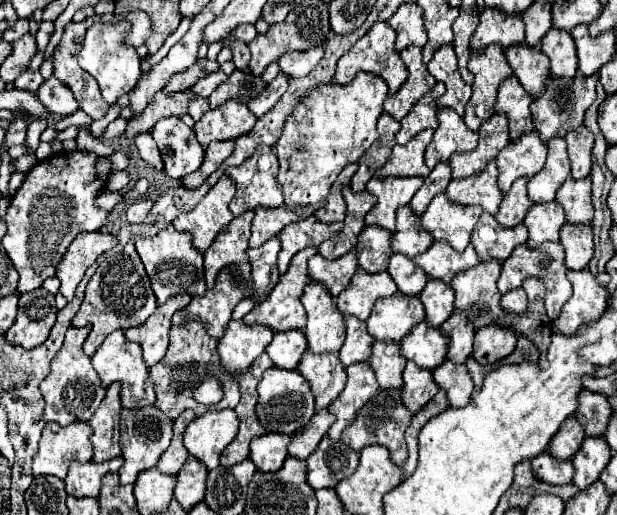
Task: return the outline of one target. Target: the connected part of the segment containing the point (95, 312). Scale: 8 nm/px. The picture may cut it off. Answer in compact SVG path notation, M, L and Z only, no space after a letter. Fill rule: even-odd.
M134 242L124 246L124 252L102 262L86 286L84 302L72 320L72 326L92 324L92 332L84 342L86 356L92 356L104 338L114 330L128 330L146 322L146 318L156 310L156 296L150 288L150 280L138 258Z

